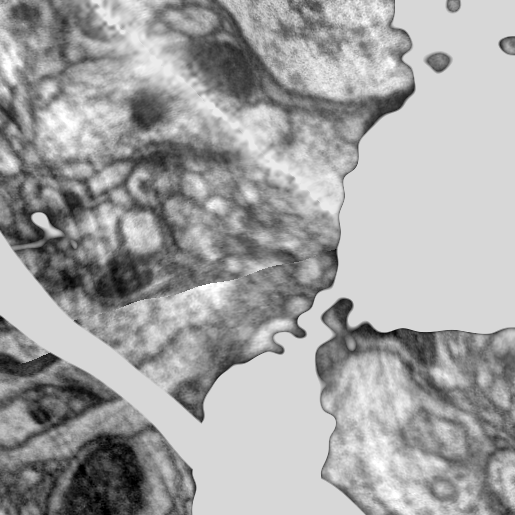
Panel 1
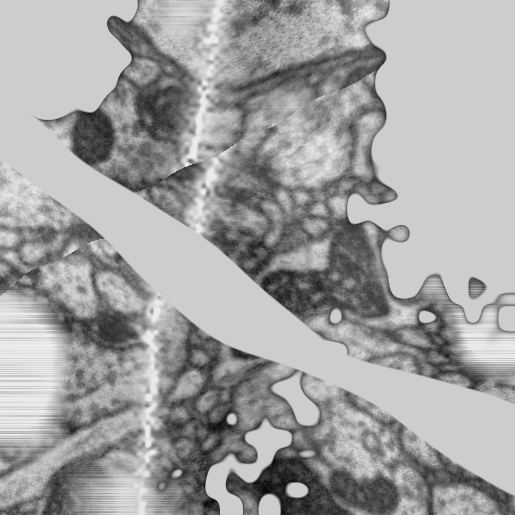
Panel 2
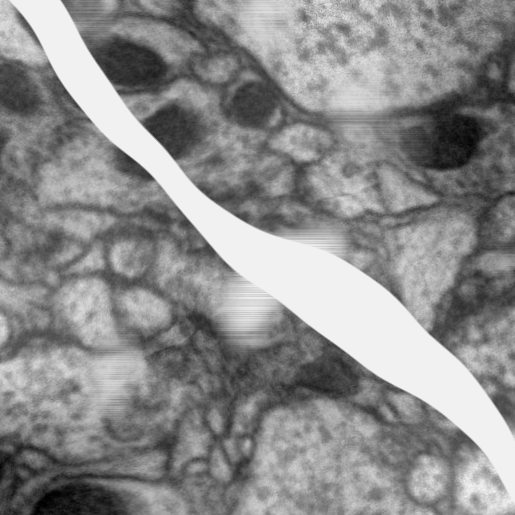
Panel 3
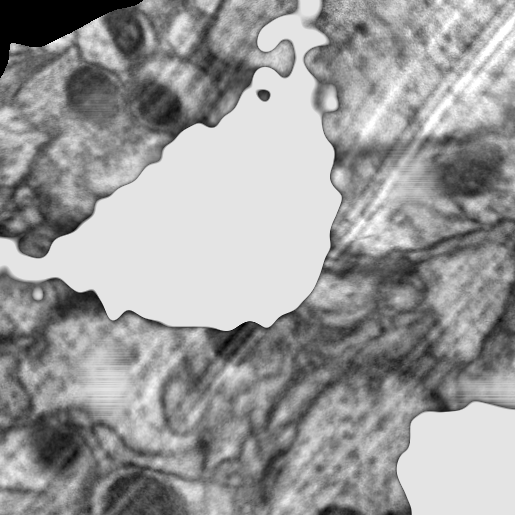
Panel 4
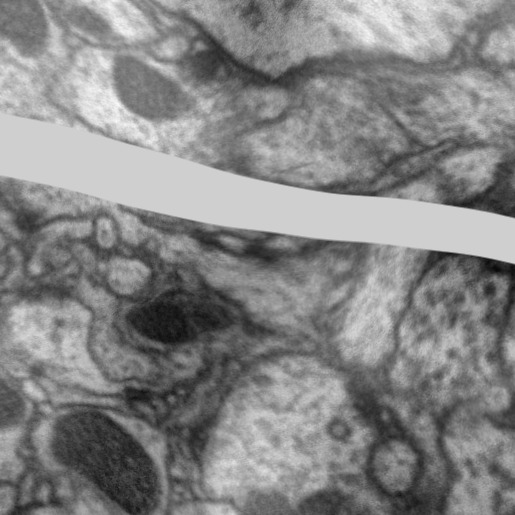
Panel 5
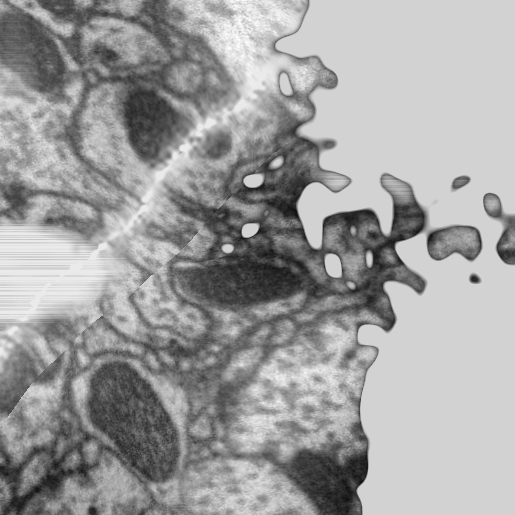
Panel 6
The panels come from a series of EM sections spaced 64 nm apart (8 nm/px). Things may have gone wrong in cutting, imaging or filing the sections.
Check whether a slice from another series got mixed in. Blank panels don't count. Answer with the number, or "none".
none

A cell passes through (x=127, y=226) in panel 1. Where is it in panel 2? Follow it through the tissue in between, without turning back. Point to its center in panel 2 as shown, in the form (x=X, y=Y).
(x=117, y=292)

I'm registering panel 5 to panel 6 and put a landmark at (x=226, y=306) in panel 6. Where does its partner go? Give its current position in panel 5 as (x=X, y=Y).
(x=179, y=347)

